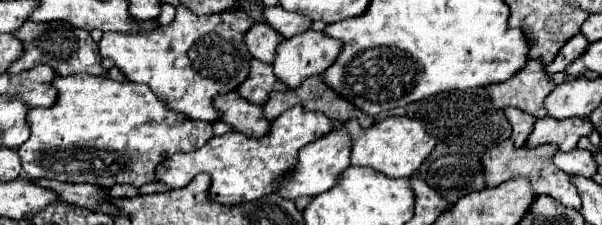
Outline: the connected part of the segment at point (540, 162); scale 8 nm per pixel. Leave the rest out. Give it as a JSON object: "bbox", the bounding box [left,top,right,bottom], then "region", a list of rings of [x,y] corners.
{"bbox":[479,141,581,209],"region":[[[503,141],[499,145],[493,145],[489,149],[485,149],[485,153],[481,153],[479,161],[481,161],[481,167],[485,171],[485,187],[497,187],[499,183],[507,181],[509,177],[529,177],[531,179],[531,187],[539,193],[545,193],[545,195],[553,195],[559,203],[563,203],[565,207],[575,207],[579,209],[581,207],[581,199],[577,195],[577,189],[571,185],[569,181],[569,175],[565,175],[563,171],[559,171],[553,163],[551,163],[551,157],[553,153],[557,151],[557,147],[553,145],[541,145],[541,147],[527,147],[527,149],[517,149],[513,145],[513,141]]]}

